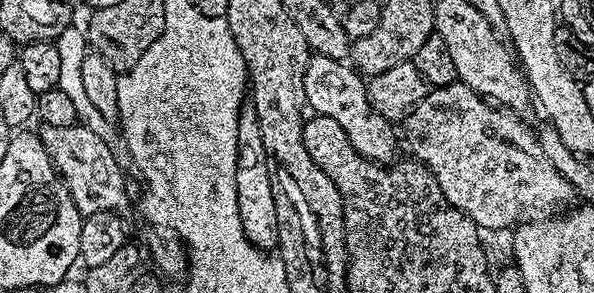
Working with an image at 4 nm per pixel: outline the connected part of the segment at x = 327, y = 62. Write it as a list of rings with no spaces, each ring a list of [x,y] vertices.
[[[312,56],[304,71],[304,93],[306,104],[315,109],[320,117],[337,119],[345,135],[349,135],[349,143],[363,157],[371,161],[387,163],[395,153],[395,133],[392,122],[387,121],[371,105],[367,95],[364,78],[350,64],[334,61],[328,57]]]

